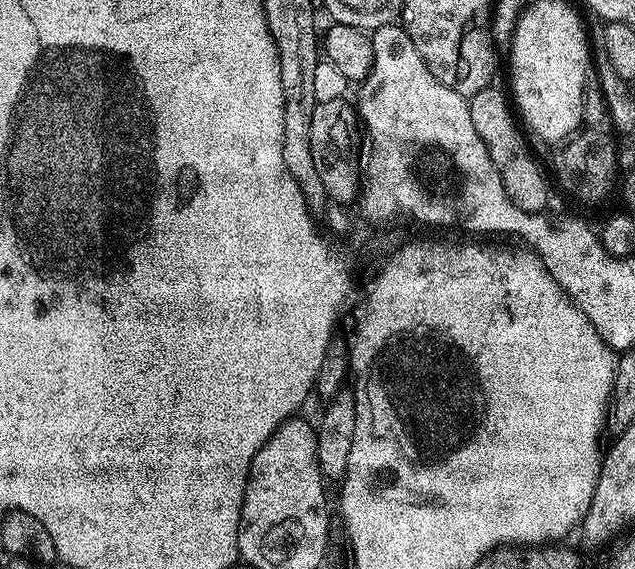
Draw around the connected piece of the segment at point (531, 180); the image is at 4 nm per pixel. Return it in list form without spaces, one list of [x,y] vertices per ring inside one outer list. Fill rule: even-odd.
[[[497,88],[484,89],[474,97],[468,98],[471,123],[475,123],[475,131],[479,131],[479,139],[483,139],[491,161],[495,163],[503,179],[503,187],[511,203],[515,203],[515,207],[519,207],[524,213],[545,213],[549,205],[549,181],[545,178],[536,155],[529,150],[529,145],[525,142],[526,134],[511,108],[506,90],[504,93]]]

